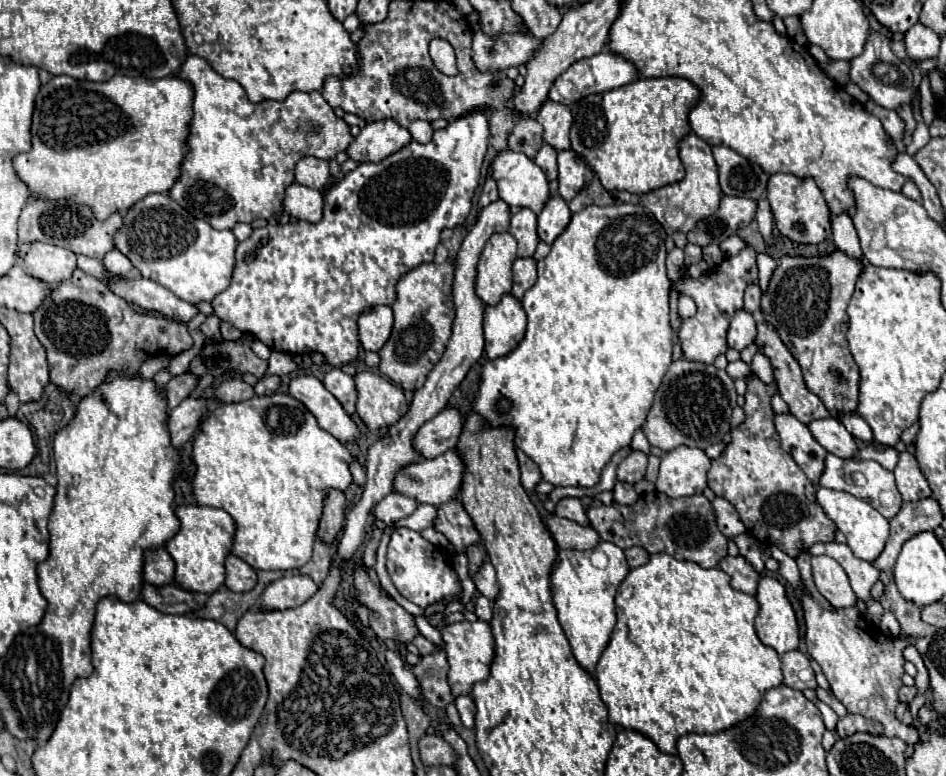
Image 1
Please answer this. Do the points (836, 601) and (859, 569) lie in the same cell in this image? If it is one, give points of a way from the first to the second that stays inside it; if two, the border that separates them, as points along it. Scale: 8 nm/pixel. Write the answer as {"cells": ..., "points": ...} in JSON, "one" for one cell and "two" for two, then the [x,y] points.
{"cells":"two","points":[[811,556],[826,555],[836,560],[848,575],[852,590],[856,593],[859,603]]}

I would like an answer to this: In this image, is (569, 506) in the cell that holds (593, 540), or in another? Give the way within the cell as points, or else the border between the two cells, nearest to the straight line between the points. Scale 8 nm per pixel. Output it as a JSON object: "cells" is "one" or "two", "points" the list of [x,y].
{"cells":"two","points":[[554,514],[561,516],[562,518],[567,518],[568,520],[573,520],[574,522],[581,524],[582,526],[590,525]]}

